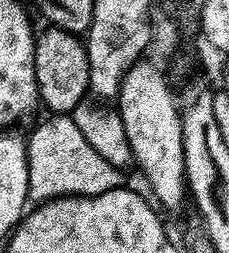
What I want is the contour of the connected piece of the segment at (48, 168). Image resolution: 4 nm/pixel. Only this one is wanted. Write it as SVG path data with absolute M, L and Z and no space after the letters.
M52 114L41 122L31 135L28 134L27 163L28 163L28 198L37 203L54 200L63 196L86 196L92 197L97 194L104 194L105 191L115 190L122 186L122 170L107 159L98 155L93 147L77 127L74 118L70 114Z

